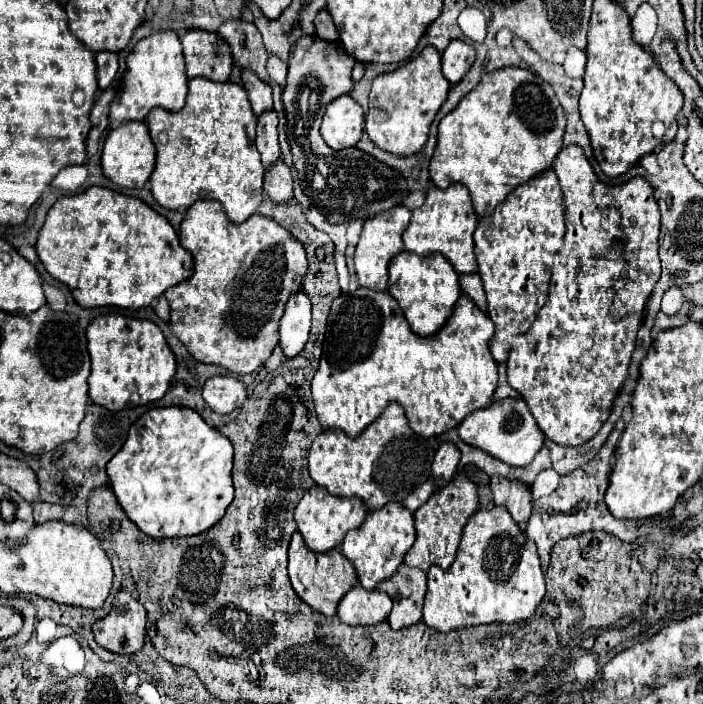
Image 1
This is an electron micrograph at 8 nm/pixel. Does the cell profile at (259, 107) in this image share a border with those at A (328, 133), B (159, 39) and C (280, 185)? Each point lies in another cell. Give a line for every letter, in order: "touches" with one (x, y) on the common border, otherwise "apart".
A: apart
B: apart
C: apart

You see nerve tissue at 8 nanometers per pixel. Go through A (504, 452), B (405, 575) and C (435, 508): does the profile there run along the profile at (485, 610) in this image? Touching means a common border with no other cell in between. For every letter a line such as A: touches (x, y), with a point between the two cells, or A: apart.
A: apart
B: touches (425, 596)
C: touches (457, 546)

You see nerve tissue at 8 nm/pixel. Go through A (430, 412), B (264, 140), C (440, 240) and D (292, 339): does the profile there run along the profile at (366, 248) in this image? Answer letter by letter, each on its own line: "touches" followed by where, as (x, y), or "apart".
A: touches (372, 289)
B: apart
C: touches (404, 231)
D: apart

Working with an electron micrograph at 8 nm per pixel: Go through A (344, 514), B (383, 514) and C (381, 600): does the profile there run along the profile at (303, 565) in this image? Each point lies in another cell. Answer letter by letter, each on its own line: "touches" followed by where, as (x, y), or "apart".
A: touches (313, 549)
B: touches (351, 563)
C: touches (343, 597)

